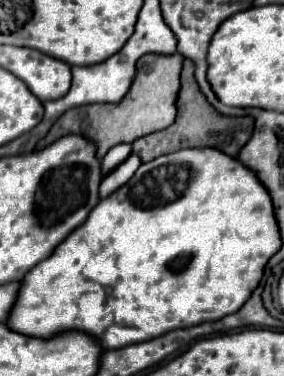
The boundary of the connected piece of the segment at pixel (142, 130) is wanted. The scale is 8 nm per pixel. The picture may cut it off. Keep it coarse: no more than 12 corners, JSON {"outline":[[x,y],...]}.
{"outline":[[143,55],[119,103],[69,111],[37,147],[65,133],[119,143],[177,117],[183,55]]}

